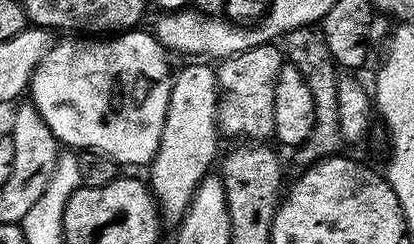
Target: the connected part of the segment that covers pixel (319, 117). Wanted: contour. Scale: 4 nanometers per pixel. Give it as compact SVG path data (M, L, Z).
M317 26L300 27L285 32L280 40L285 62L296 65L296 69L308 84L312 92L312 102L316 105L316 121L312 121L312 133L308 133L308 141L293 152L294 159L301 165L317 163L319 159L328 159L343 150L344 140L340 133L340 112L338 112L337 94L340 68L335 63L332 53L328 53L328 41L324 41L324 33Z

